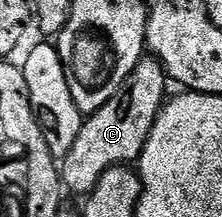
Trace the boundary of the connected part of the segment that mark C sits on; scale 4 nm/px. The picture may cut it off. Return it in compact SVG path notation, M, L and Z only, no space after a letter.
M142 58L138 61L122 86L112 95L110 102L106 102L106 106L85 119L78 138L74 138L70 154L62 158L63 187L67 191L69 188L70 191L77 192L80 198L87 197L106 170L139 161L154 122L160 117L160 109L166 103L168 88L170 89L170 81L159 60Z

